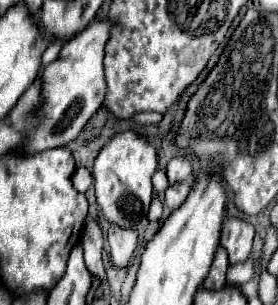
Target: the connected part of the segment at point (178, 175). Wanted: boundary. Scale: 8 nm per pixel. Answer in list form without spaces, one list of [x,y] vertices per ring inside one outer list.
[[[183,156],[179,158],[173,158],[169,164],[167,164],[167,178],[169,178],[169,186],[177,184],[177,182],[183,182],[191,176],[191,162]]]

